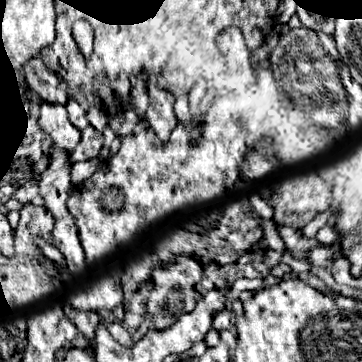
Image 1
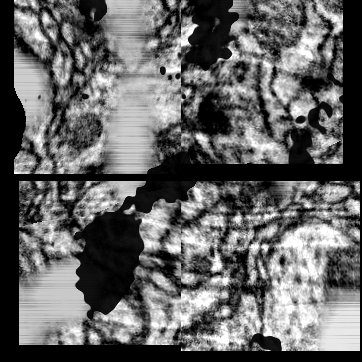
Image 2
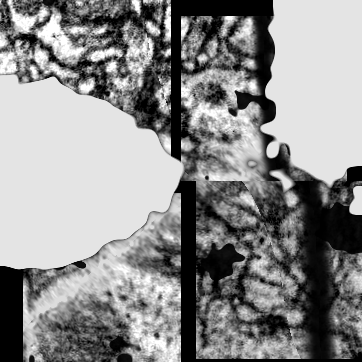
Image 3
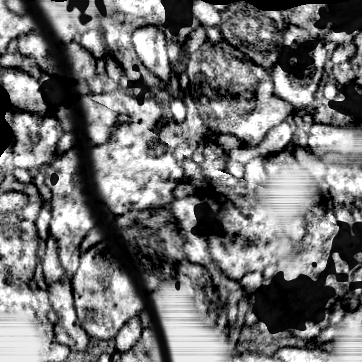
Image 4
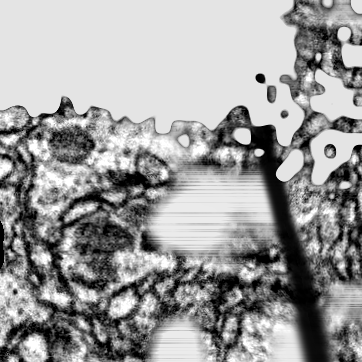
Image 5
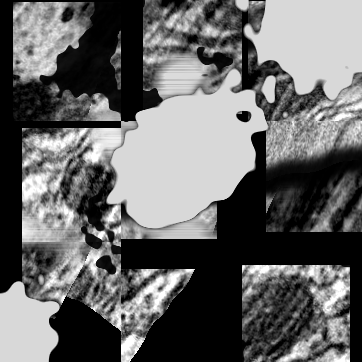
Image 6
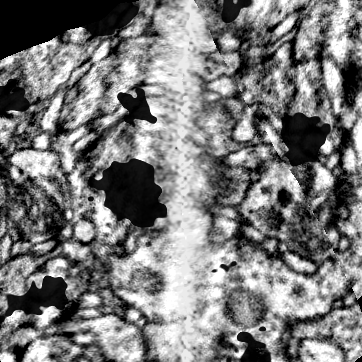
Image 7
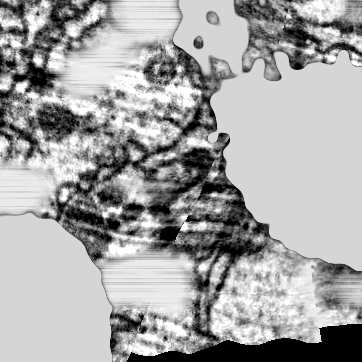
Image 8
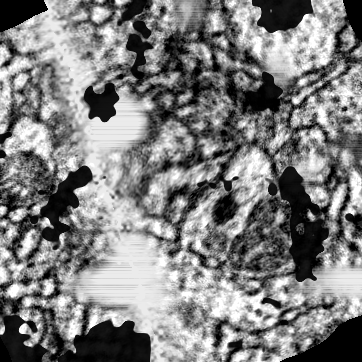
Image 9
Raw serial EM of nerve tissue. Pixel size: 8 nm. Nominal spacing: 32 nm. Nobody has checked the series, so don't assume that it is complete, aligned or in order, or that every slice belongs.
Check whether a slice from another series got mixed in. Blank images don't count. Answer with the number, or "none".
6

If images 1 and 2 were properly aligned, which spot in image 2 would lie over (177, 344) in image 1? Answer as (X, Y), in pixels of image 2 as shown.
(203, 306)

